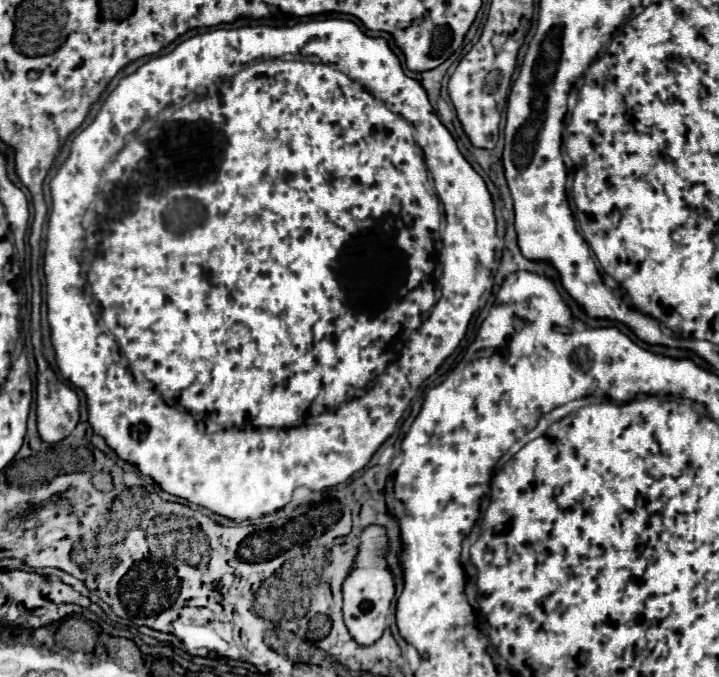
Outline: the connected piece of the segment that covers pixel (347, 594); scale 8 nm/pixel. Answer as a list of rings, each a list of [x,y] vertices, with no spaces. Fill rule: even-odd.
[[[368,526],[362,534],[358,560],[352,570],[352,574],[344,582],[344,622],[350,630],[350,636],[360,646],[370,646],[376,640],[382,638],[382,632],[386,630],[386,616],[390,610],[390,602],[394,596],[394,576],[386,568],[386,550],[384,550],[384,530],[380,526]]]

